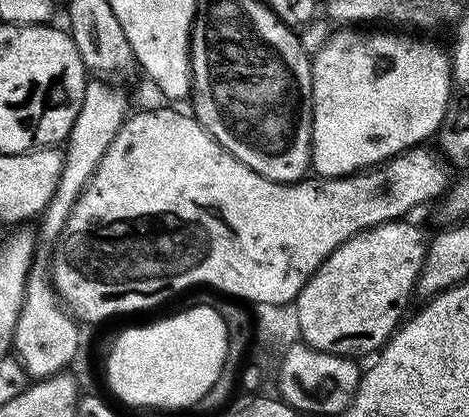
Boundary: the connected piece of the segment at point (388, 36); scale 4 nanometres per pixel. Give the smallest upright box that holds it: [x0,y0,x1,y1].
[311,27,453,177]

